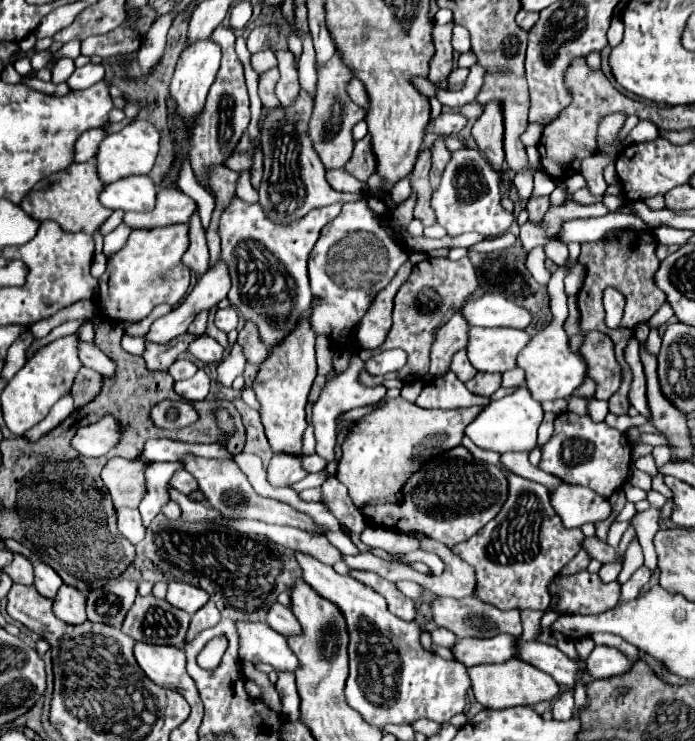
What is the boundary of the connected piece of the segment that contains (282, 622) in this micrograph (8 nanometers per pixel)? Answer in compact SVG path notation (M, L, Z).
M278 602L270 604L268 606L268 612L266 612L266 622L280 634L284 636L290 636L290 634L298 634L300 632L300 624L298 620L294 618L294 614L290 612L288 606L282 606Z

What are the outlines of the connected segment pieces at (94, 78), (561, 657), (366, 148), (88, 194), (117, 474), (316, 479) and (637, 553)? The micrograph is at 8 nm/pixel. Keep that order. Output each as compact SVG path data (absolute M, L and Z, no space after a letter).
M86 64L84 68L76 68L74 74L68 78L70 90L84 90L94 86L104 78L104 66L102 64Z
M522 638L516 640L516 658L550 674L560 686L574 686L578 668L584 670L584 662L570 660L556 646L544 642L526 642Z
M366 136L354 144L352 158L344 166L344 170L348 170L354 178L358 178L362 182L366 182L374 174L374 156L370 152L370 136Z
M70 164L62 172L56 172L36 184L34 192L22 200L20 208L30 214L34 220L54 220L60 224L64 232L86 232L94 234L100 224L112 214L112 210L102 208L98 200L98 192L104 188L104 184L94 176L94 164Z
M112 458L102 470L102 480L112 494L112 502L116 508L138 508L144 492L146 480L144 470L148 462L138 458L134 462Z
M324 470L318 473L309 473L304 479L290 487L300 493L308 488L320 487L328 478L329 476L324 472Z
M636 538L628 544L628 550L626 550L624 558L626 558L626 560L624 560L624 568L622 568L620 576L618 576L618 582L620 582L620 584L624 584L624 582L626 582L642 564L644 564L642 548L640 548L640 544L638 544Z

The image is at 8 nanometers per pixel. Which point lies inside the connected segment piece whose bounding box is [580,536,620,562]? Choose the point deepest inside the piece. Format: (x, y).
(593, 545)

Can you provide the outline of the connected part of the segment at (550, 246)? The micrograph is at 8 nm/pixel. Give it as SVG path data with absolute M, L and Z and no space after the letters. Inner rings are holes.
M552 240L548 244L544 244L544 252L550 260L554 260L556 264L564 264L568 258L568 248L566 244L562 244L560 240Z

